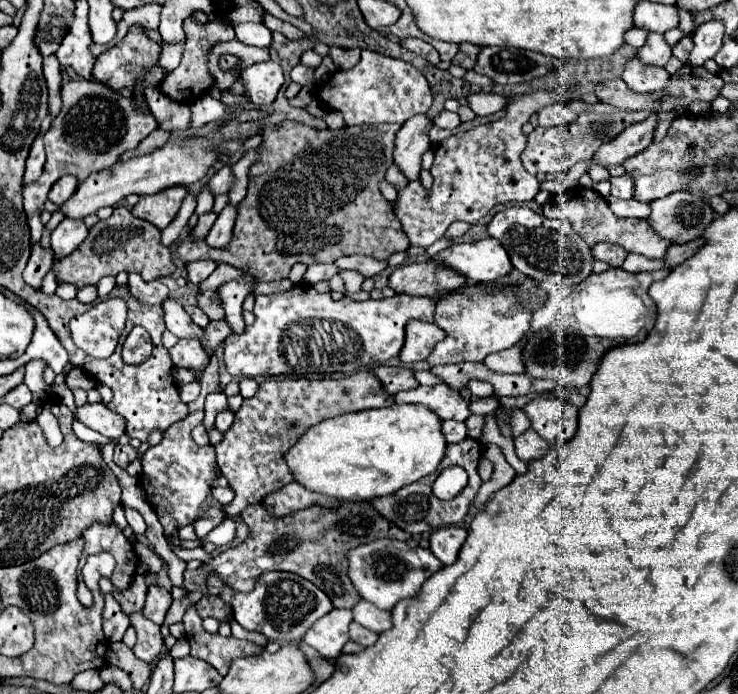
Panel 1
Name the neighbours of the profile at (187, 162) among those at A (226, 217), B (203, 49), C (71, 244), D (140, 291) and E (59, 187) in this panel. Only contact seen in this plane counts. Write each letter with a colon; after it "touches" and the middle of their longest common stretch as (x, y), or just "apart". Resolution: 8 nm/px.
A: apart
B: apart
C: touches (73, 218)
D: apart
E: touches (72, 195)

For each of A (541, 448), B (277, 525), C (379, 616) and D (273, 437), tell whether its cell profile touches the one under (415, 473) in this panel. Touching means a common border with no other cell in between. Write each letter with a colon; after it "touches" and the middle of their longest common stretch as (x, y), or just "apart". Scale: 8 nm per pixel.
A: apart
B: touches (355, 500)
C: apart
D: touches (319, 422)

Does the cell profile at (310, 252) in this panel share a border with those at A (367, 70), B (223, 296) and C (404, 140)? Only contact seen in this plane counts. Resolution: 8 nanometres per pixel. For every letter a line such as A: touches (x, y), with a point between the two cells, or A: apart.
A: touches (373, 125)
B: touches (252, 276)
C: touches (394, 144)

